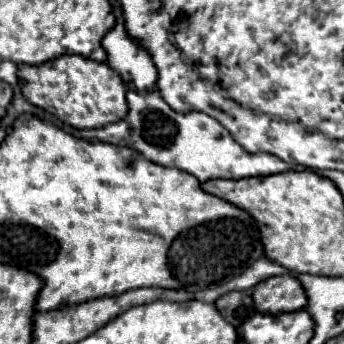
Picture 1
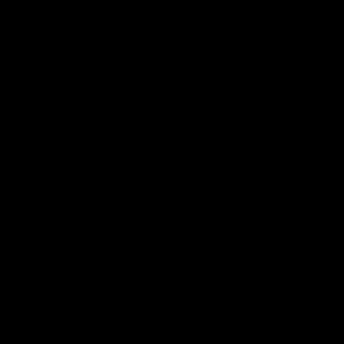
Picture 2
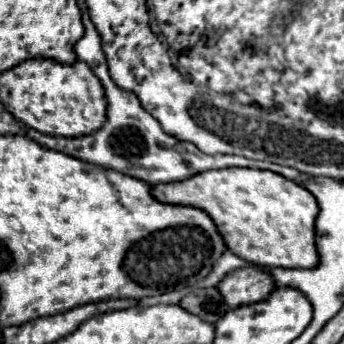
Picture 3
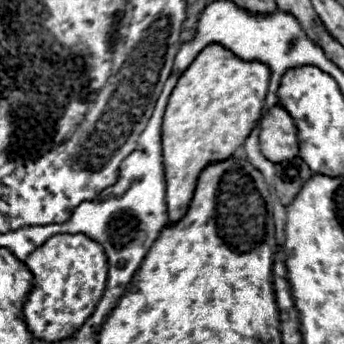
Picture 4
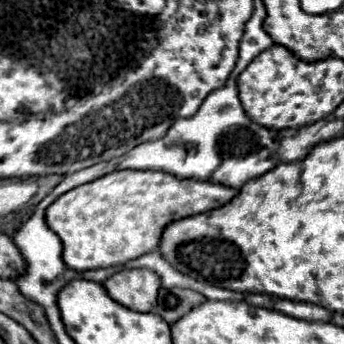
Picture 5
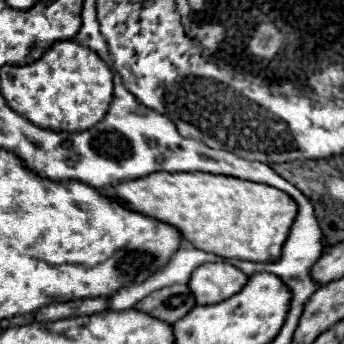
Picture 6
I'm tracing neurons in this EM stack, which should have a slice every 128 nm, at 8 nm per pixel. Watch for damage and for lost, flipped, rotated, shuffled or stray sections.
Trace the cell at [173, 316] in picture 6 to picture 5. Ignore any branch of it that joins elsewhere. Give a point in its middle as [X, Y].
[173, 304]

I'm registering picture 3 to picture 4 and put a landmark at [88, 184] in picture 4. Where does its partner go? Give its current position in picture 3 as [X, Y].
[153, 105]

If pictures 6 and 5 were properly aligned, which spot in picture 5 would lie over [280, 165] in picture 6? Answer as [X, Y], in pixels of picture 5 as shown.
[74, 169]

